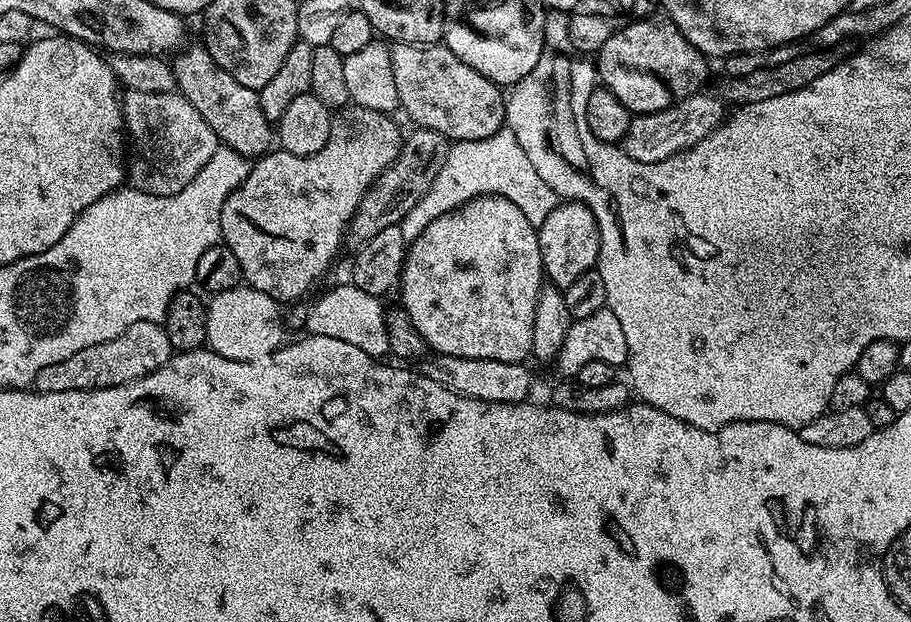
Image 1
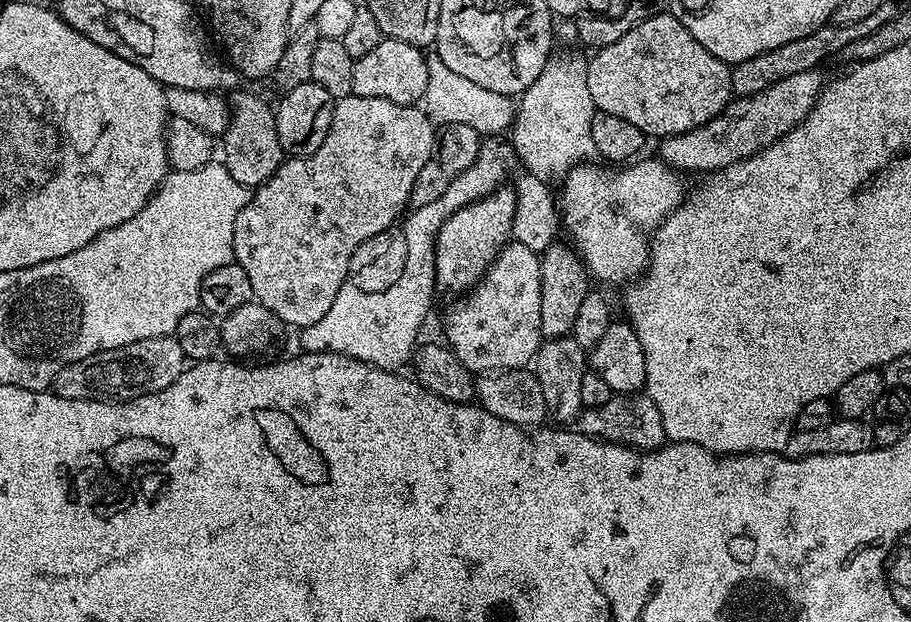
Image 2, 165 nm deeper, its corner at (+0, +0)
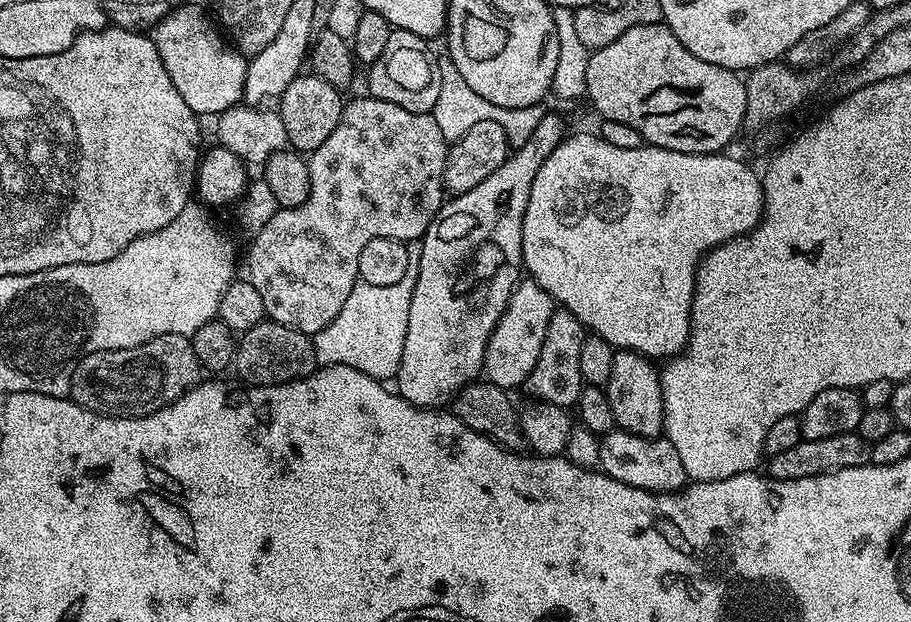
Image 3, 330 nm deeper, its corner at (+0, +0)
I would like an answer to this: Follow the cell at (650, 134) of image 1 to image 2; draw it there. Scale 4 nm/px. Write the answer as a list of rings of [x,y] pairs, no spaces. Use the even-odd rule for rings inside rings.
[[[815,68],[802,70],[802,74],[790,74],[790,78],[782,78],[782,82],[774,82],[774,86],[758,94],[737,96],[729,100],[726,107],[710,122],[694,130],[686,130],[686,134],[663,137],[659,141],[659,159],[681,174],[707,174],[758,154],[807,118],[826,87],[822,73]]]

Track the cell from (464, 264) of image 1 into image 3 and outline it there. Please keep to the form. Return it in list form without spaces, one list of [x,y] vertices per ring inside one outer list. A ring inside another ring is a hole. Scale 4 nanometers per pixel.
[[[531,278],[521,279],[512,292],[507,310],[502,314],[498,326],[494,326],[488,339],[483,371],[487,383],[505,390],[519,389],[523,385],[542,354],[546,326],[550,326],[553,311],[552,296],[546,294],[546,290],[542,290],[542,286],[538,286]]]

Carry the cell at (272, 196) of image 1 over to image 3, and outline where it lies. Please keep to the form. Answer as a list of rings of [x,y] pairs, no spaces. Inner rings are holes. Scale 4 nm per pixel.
[[[367,94],[361,95],[361,100],[348,100],[344,105],[344,112],[340,116],[338,126],[318,150],[310,153],[308,169],[310,170],[310,198],[302,202],[297,208],[277,207],[269,216],[268,221],[261,228],[255,229],[252,245],[248,248],[248,272],[246,278],[258,290],[262,297],[264,315],[267,319],[278,322],[282,326],[290,326],[299,332],[315,334],[321,332],[334,318],[338,318],[338,310],[342,310],[346,298],[350,298],[350,290],[358,287],[358,258],[362,258],[362,250],[366,242],[374,242],[374,238],[394,238],[405,242],[416,242],[423,237],[425,230],[434,222],[440,213],[440,207],[446,203],[446,189],[444,187],[444,167],[450,144],[444,140],[435,118],[426,112],[411,112],[402,110],[402,106],[394,106],[394,102],[382,102],[378,98]]]

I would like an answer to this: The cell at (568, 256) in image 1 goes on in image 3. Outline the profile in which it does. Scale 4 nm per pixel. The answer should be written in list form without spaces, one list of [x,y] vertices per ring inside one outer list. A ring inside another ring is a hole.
[[[557,307],[553,311],[550,318],[550,326],[546,326],[546,339],[542,342],[542,354],[538,358],[538,362],[534,366],[531,374],[525,378],[522,385],[523,391],[528,391],[533,401],[542,404],[553,404],[559,408],[571,409],[578,402],[578,398],[582,394],[585,383],[582,378],[582,365],[580,365],[579,357],[582,355],[582,342],[586,335],[584,323],[578,318],[574,318],[574,314],[570,314],[565,308]]]

